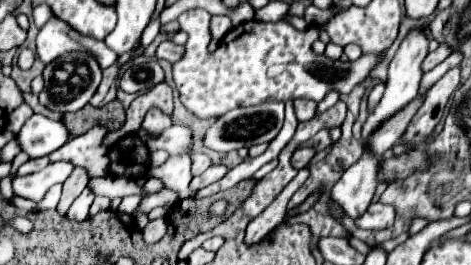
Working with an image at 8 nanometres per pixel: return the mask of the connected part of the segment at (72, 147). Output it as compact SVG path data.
M102 126L102 134L98 134L98 130L90 128L86 134L70 140L66 146L62 146L60 150L56 150L54 154L42 156L40 158L30 158L26 164L22 164L16 174L32 174L42 170L46 164L56 162L56 160L68 160L74 166L82 166L86 168L89 177L104 177L109 174L109 164L111 162L108 156L110 144L104 146L104 136L110 130L106 126Z

